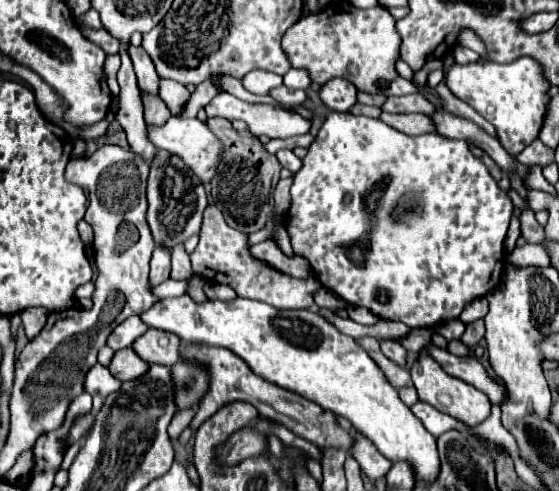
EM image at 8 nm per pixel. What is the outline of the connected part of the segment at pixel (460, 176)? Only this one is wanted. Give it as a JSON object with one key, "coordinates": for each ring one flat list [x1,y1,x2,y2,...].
{"coordinates":[[331,112,325,118,313,144,309,146,307,156,303,158,301,170,295,174,291,196,293,196,293,202,287,212,285,228,291,238,293,252,309,262,313,276,321,282,321,286,335,292,347,304,363,306,383,320,399,320,399,322,407,324,409,328,419,328,419,326,433,328,443,320,459,318,459,314,463,312,463,308,469,302,491,292,501,280,503,252,505,252,503,242,505,242,505,234,507,234,509,220,513,214,513,204,511,204,511,198,507,196,507,192,503,192,497,186,497,182,493,180,493,176,485,168,485,164,479,158,475,158,471,154,469,146,461,140,441,138,439,134,405,136,403,132,397,132,395,128,391,128,385,122,375,120,375,118,355,116,351,112,345,112,345,114]]}

